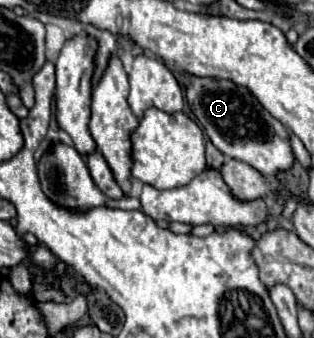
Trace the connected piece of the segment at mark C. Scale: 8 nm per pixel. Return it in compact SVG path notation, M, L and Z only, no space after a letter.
M183 73L183 77L187 103L193 115L209 135L211 143L223 155L253 165L265 177L275 177L279 171L285 171L293 165L293 151L287 127L275 117L271 117L271 113L267 113L263 105L255 101L249 89L235 85L233 81L195 77L191 73Z

